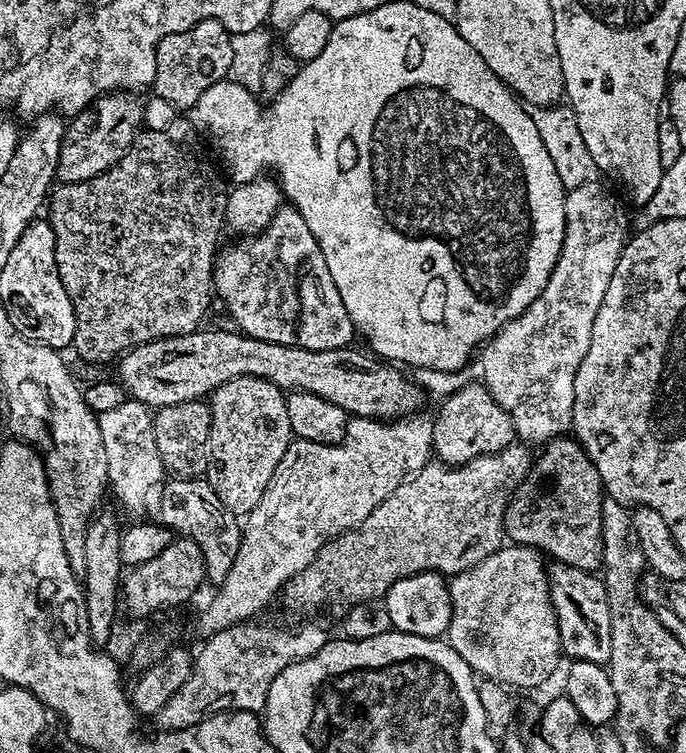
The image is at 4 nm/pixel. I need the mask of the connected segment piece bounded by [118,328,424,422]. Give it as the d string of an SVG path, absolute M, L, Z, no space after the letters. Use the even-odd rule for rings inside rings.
M212 328L209 332L203 331L162 338L128 349L118 360L120 387L131 399L148 409L159 410L178 406L178 402L204 400L215 388L234 378L253 376L285 390L318 394L326 398L326 402L342 406L349 417L365 416L391 422L421 411L424 396L419 386L407 380L395 363L381 362L367 351L359 352L356 346L315 352L262 342L239 330L227 332L224 328Z

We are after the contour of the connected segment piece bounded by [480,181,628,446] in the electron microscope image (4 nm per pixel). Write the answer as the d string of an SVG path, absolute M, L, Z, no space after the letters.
M601 181L567 191L564 199L566 228L558 262L542 293L516 319L512 319L481 349L481 381L491 397L514 422L517 439L528 446L543 446L557 436L565 435L572 425L574 379L590 346L594 319L614 274L621 250L628 238L628 220L623 206L611 196Z

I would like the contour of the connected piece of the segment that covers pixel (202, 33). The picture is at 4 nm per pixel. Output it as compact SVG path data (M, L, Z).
M203 20L190 26L190 30L166 34L156 47L156 73L151 91L176 108L190 110L210 86L229 75L234 57L232 35L217 20Z

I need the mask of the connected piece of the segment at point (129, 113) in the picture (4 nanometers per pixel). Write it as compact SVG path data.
M107 92L97 98L94 106L89 106L76 113L67 121L64 129L64 141L56 167L56 180L60 184L77 184L86 182L114 166L126 154L128 147L133 144L142 131L140 123L144 120L144 108L136 101L135 95L127 92Z

